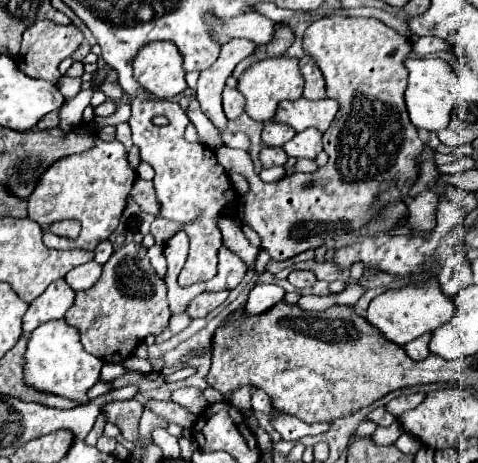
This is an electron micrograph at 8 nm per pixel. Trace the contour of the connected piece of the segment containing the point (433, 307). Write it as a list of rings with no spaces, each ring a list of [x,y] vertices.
[[[432,277],[430,281],[426,281],[426,285],[418,285],[418,289],[400,287],[400,289],[390,289],[390,291],[378,295],[376,299],[370,301],[366,321],[370,321],[370,325],[374,325],[388,341],[404,347],[406,343],[414,341],[416,337],[438,329],[452,315],[454,315],[452,297],[442,295],[442,291],[438,289],[436,277]]]

